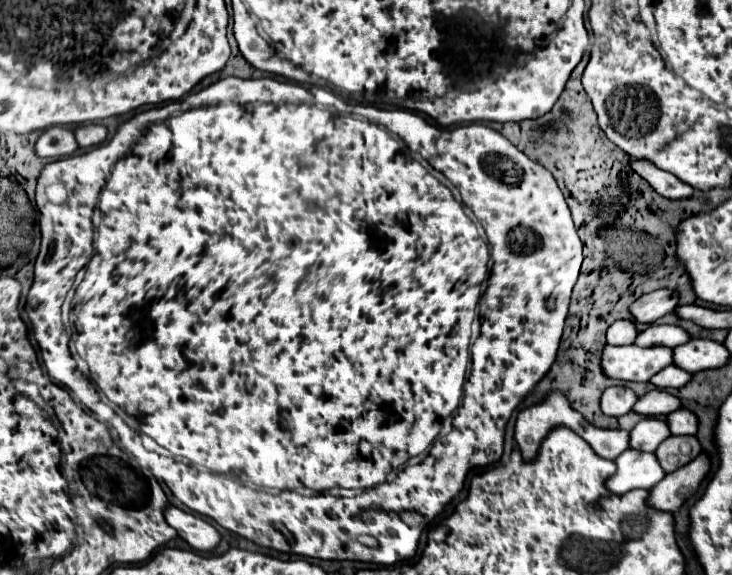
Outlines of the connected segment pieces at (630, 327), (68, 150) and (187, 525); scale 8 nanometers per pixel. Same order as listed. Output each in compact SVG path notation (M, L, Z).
M618 320L608 328L606 340L612 346L624 346L624 344L634 344L638 336L638 326L634 320Z
M52 126L44 130L36 142L36 154L42 158L70 156L76 150L78 150L78 140L74 136L74 130L70 130L68 126Z
M168 506L164 516L166 516L166 522L176 528L180 538L184 538L196 550L210 552L220 544L218 530L212 524L208 524L204 518L184 512L176 506Z

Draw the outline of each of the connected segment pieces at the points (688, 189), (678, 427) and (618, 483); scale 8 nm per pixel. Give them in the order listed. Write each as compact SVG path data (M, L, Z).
M632 160L632 168L650 182L650 186L670 198L670 200L680 200L680 198L692 198L694 196L694 190L692 186L688 186L686 182L682 182L680 178L676 178L674 174L668 174L656 166L652 166L652 162L638 162L638 160Z
M680 408L672 414L668 414L668 424L670 424L670 430L674 436L682 436L682 434L696 434L698 430L698 418L694 412L686 410L686 408Z
M628 448L624 454L620 454L616 458L616 466L616 474L606 482L608 490L614 494L624 494L636 488L654 488L666 476L656 454L634 448Z

